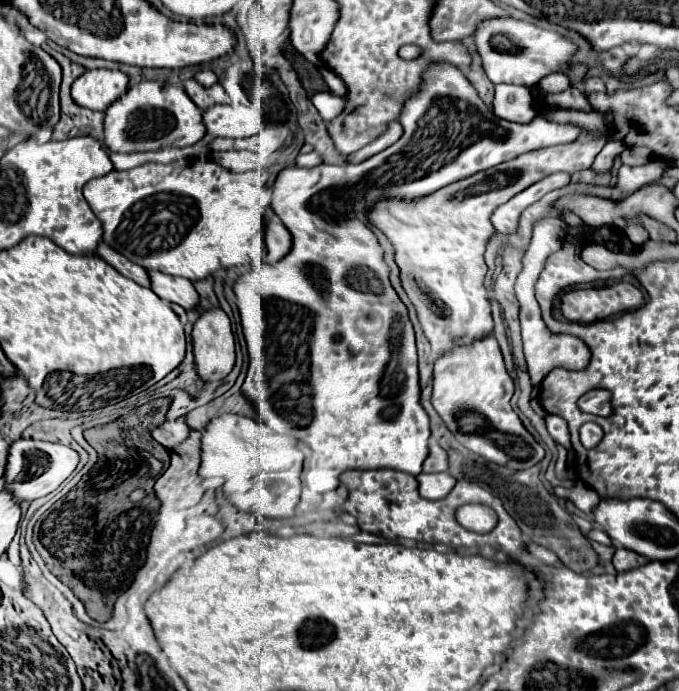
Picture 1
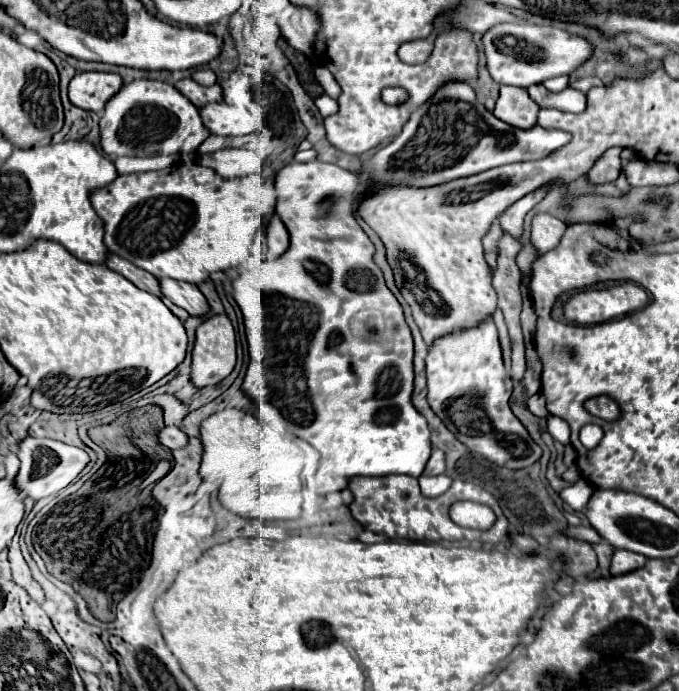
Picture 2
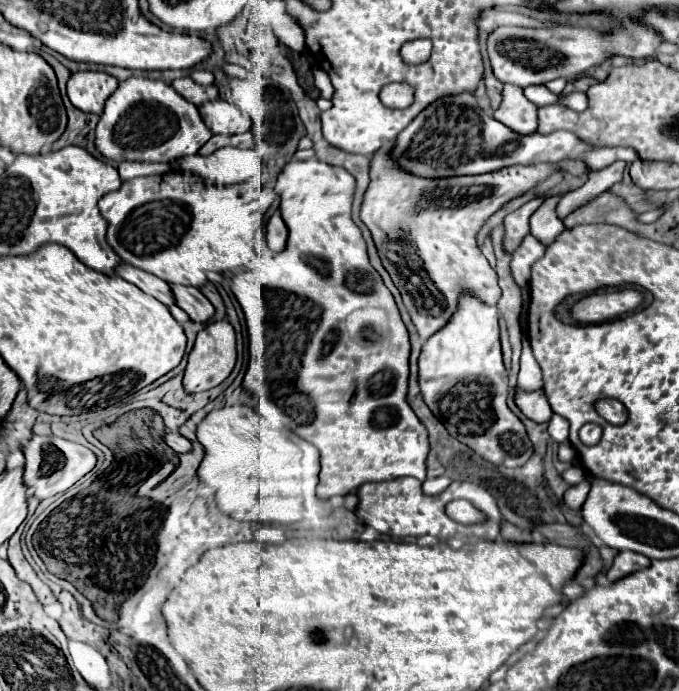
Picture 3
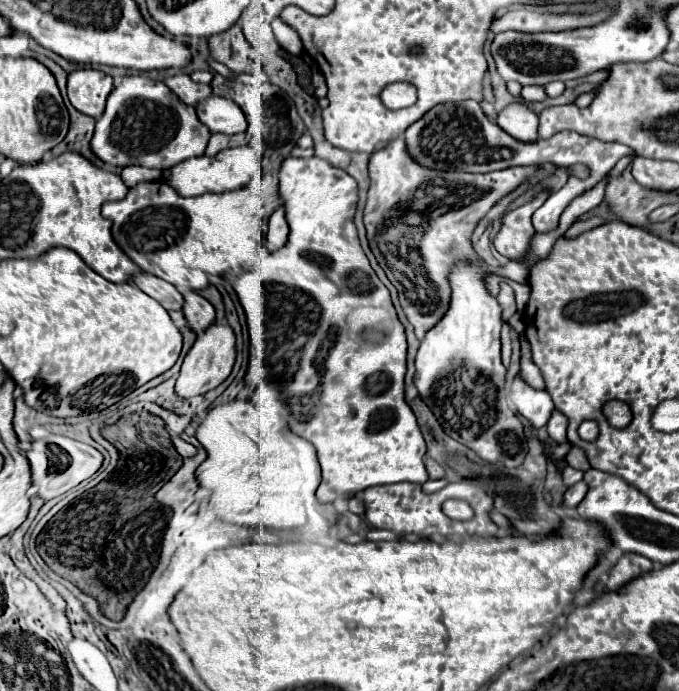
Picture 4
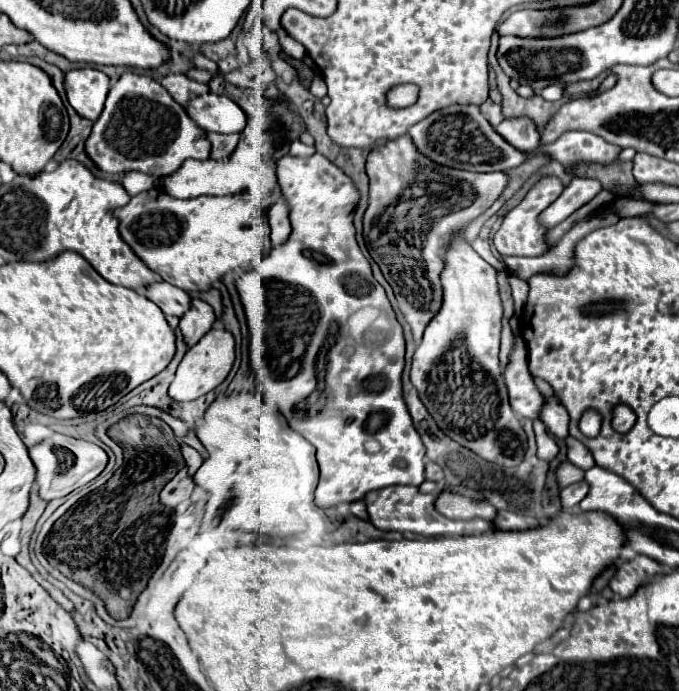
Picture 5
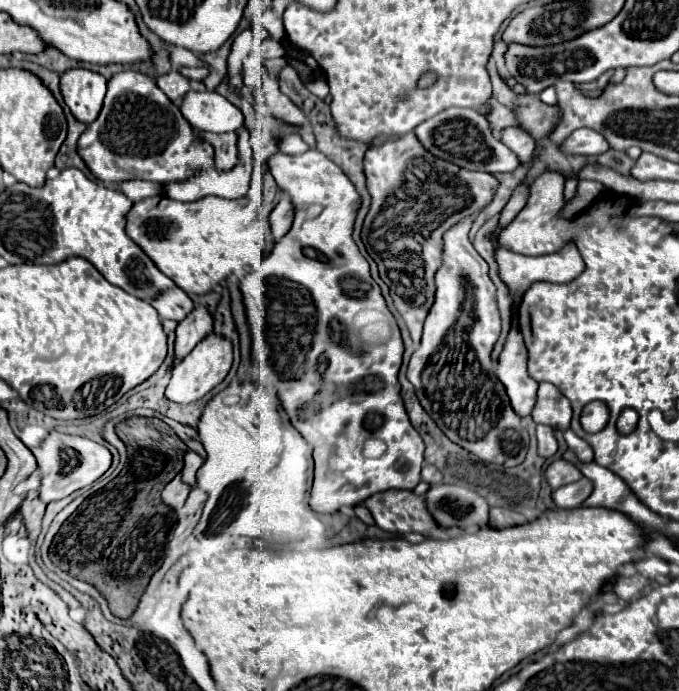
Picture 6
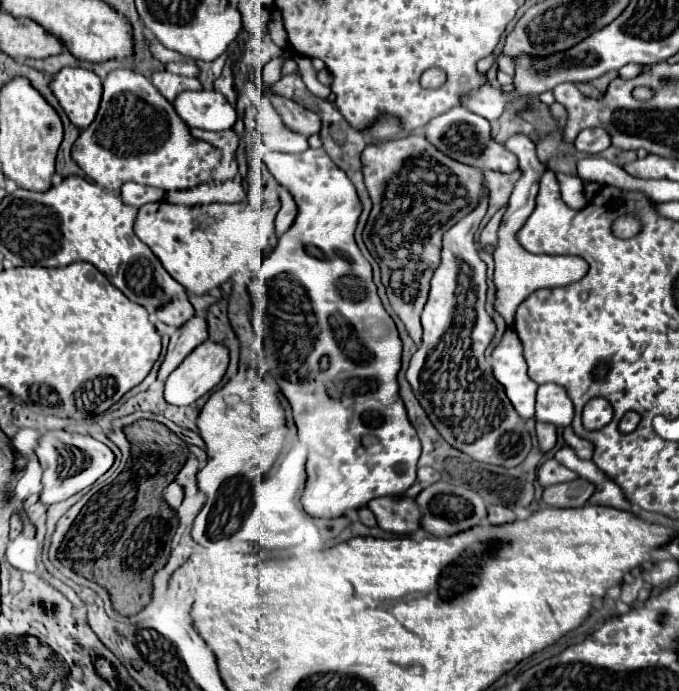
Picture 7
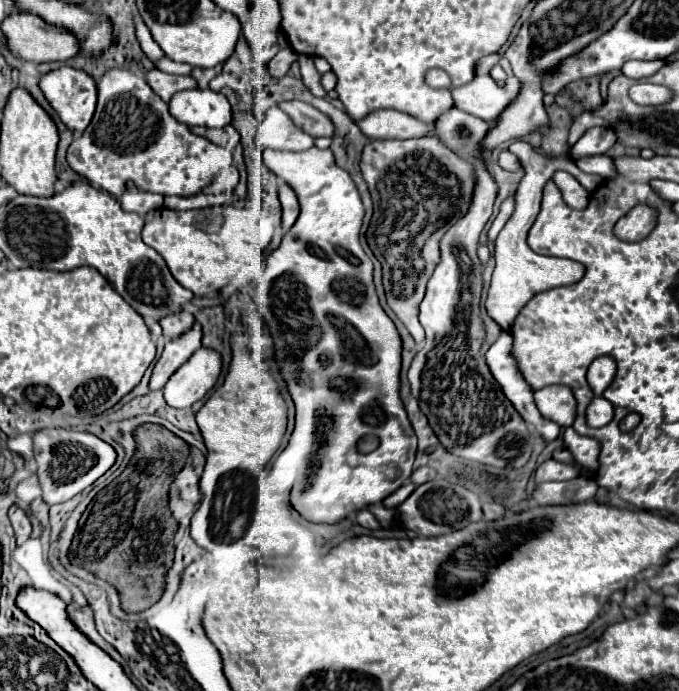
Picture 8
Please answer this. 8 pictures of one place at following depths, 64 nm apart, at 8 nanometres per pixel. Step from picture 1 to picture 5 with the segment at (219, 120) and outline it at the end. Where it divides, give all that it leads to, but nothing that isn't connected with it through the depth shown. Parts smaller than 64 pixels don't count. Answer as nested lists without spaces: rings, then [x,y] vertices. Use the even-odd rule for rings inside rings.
[[[204,94],[194,98],[186,110],[206,132],[232,134],[242,132],[246,126],[246,114],[228,96]]]

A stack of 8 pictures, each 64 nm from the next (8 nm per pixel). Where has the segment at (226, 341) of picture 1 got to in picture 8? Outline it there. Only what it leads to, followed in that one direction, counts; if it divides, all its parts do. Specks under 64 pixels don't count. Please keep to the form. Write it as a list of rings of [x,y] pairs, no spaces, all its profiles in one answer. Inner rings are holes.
[[[200,348],[164,386],[164,400],[174,408],[190,408],[214,388],[222,372],[222,356],[214,348]]]

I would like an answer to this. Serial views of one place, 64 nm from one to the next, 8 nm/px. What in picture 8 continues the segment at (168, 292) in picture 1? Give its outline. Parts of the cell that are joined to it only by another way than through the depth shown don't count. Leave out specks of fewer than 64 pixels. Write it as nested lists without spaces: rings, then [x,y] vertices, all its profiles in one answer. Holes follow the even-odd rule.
[[[194,322],[192,330],[188,334],[182,334],[182,338],[172,338],[172,342],[166,342],[164,352],[160,360],[154,366],[152,378],[150,378],[150,388],[158,390],[164,388],[168,378],[202,346],[202,326]]]

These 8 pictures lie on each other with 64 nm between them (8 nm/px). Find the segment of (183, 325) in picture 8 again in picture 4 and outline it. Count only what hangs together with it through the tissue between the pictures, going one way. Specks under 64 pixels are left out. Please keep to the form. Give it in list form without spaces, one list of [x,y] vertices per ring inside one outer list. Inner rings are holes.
[[[140,272],[140,274],[132,274],[130,278],[142,292],[146,292],[148,296],[152,296],[154,300],[158,300],[168,312],[172,310],[182,310],[182,294],[168,282],[156,278],[156,276],[150,276],[146,272]]]

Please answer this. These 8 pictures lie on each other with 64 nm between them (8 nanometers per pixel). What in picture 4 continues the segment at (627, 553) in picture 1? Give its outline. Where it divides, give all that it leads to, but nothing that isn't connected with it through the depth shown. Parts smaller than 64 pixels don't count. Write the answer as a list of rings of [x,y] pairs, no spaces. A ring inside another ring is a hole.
[[[624,554],[614,568],[610,570],[610,580],[608,580],[608,588],[610,590],[618,590],[620,586],[624,586],[626,582],[630,582],[632,578],[646,574],[652,570],[652,560],[640,556],[640,554]]]

